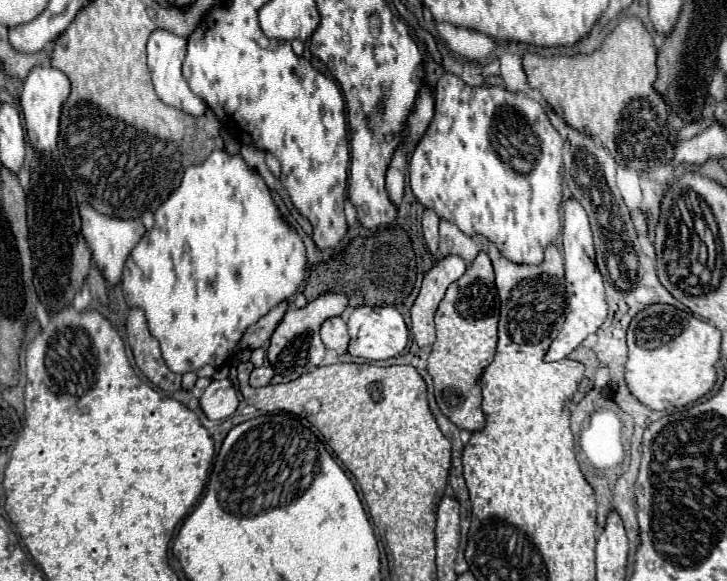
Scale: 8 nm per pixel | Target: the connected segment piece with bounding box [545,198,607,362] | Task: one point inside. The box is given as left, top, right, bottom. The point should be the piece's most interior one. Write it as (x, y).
(586, 310)

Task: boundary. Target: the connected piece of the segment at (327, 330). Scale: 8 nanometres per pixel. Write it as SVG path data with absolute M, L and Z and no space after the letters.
M341 318L325 320L321 326L321 340L329 350L335 350L339 356L345 356L349 348L349 334L345 322Z

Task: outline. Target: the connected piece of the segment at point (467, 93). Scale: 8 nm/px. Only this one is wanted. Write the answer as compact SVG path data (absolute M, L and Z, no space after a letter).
M445 72L439 82L437 82L437 90L435 90L435 116L429 124L429 130L423 134L421 142L417 144L413 156L411 156L411 188L413 194L419 198L419 202L425 208L431 208L437 212L439 218L455 224L461 232L473 236L473 234L481 234L485 238L489 238L499 252L509 258L511 262L517 264L539 264L543 260L543 250L547 244L551 244L559 230L561 230L561 136L557 134L557 130L551 126L547 114L543 112L541 104L533 98L529 98L523 92L509 92L501 86L479 86L479 88L471 88L467 86L461 78L457 78L455 74Z

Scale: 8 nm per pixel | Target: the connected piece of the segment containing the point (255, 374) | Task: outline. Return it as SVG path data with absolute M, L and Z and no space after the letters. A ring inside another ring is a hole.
M261 366L261 368L255 368L251 372L251 384L257 388L257 386L267 386L271 382L271 378L275 376L275 370L271 366Z

